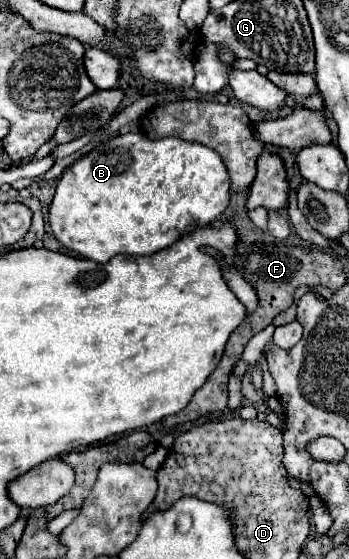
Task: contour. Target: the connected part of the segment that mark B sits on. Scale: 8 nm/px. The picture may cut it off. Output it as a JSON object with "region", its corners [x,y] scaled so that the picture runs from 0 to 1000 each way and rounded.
{"region":[[[372,236],[281,258],[183,308],[143,365],[143,408],[178,440],[235,462],[298,472],[332,454],[430,458],[470,447],[562,411],[567,401],[596,404],[619,397],[653,361],[659,318],[636,283],[613,268],[516,247],[430,250],[401,236]]]}

